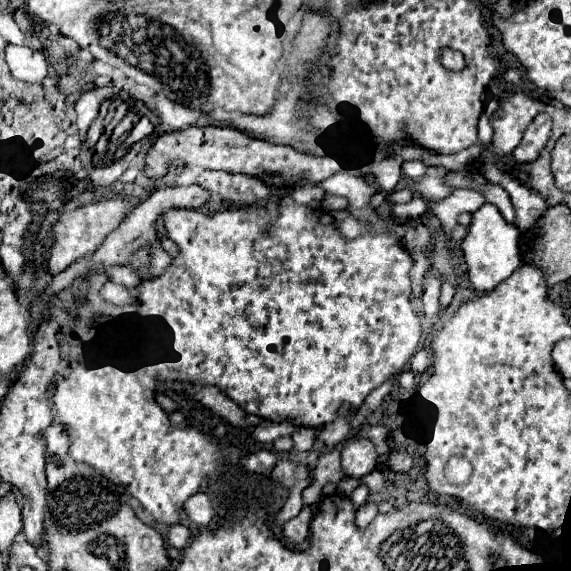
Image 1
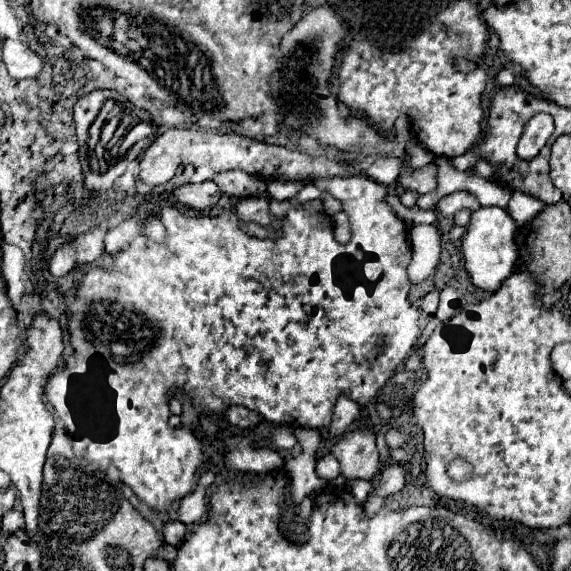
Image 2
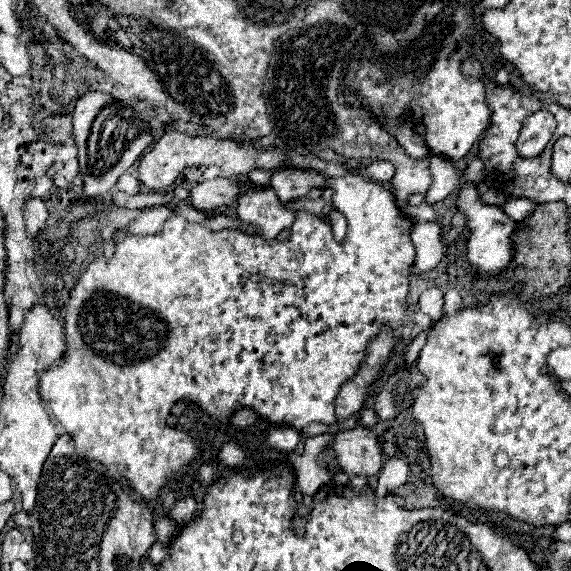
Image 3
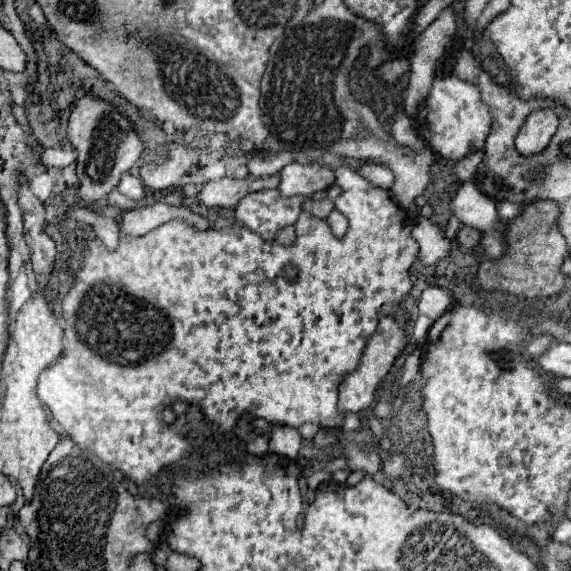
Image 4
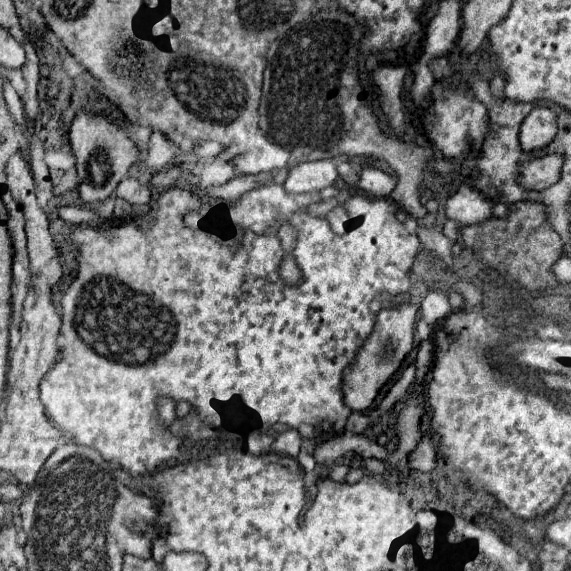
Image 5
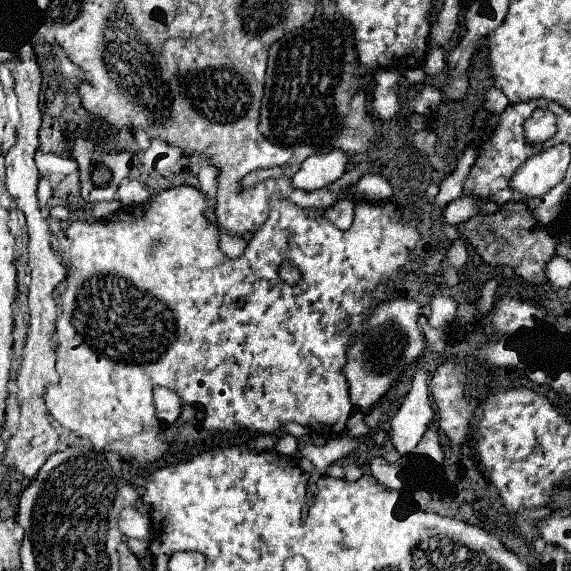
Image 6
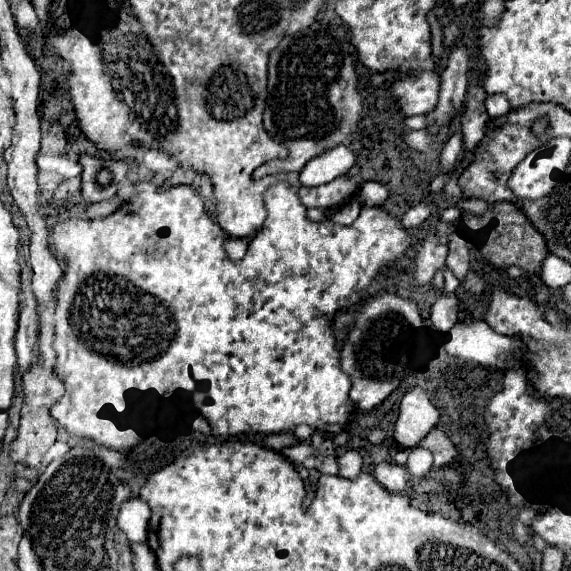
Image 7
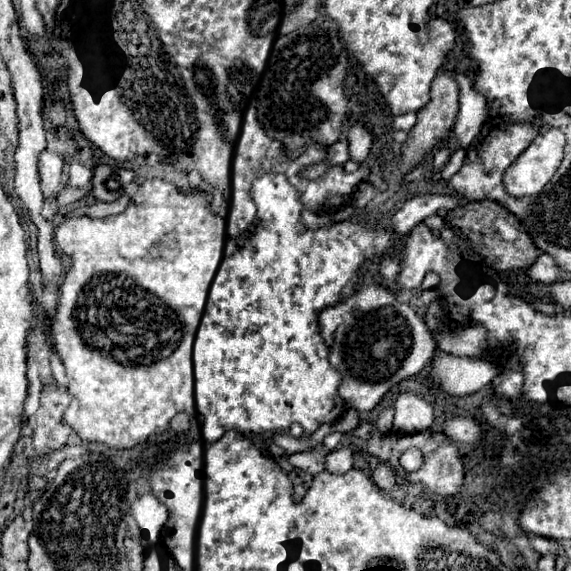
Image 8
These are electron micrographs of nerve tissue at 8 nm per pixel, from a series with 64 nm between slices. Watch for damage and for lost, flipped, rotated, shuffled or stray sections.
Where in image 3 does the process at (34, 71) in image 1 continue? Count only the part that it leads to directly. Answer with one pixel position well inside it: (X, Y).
(12, 52)

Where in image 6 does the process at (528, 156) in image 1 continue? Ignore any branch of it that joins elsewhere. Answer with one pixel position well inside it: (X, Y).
(539, 128)

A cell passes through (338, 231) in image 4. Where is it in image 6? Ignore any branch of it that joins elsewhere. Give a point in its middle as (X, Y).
(343, 213)

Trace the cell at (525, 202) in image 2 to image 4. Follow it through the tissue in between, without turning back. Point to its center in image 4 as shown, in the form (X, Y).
(506, 210)

